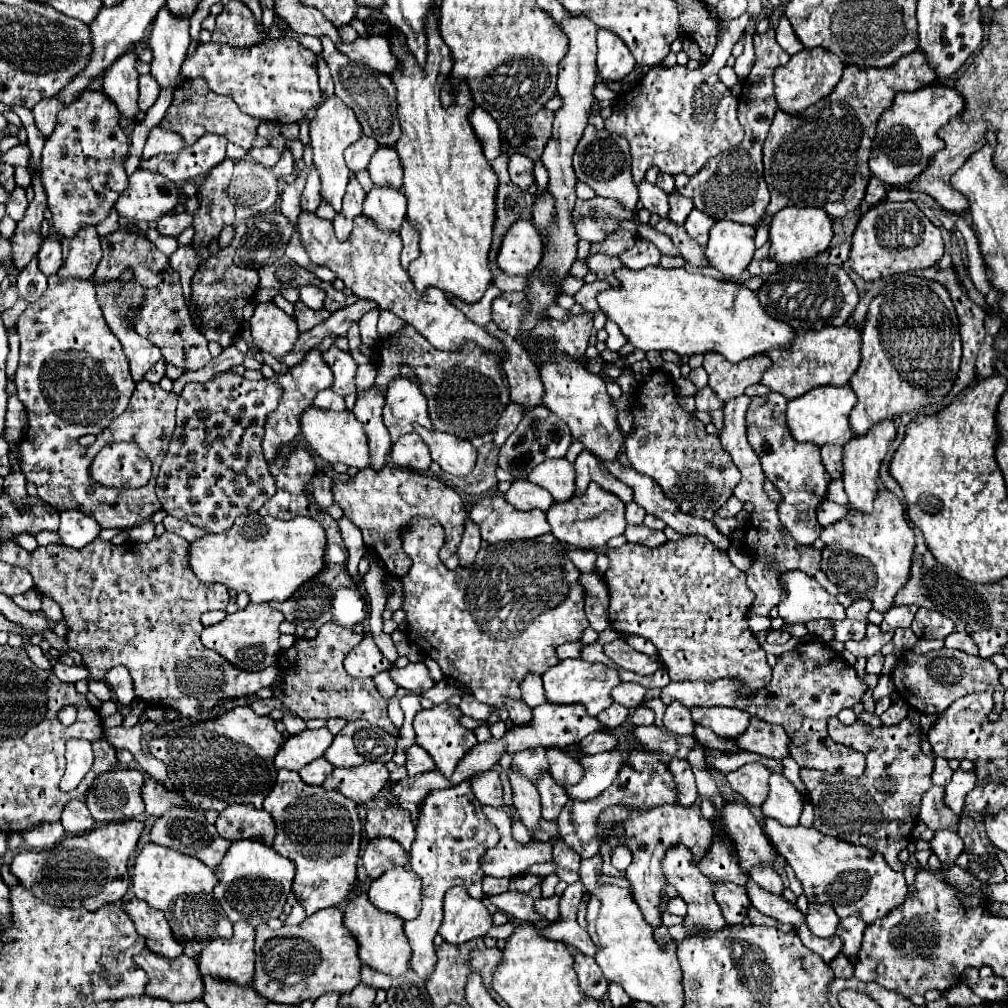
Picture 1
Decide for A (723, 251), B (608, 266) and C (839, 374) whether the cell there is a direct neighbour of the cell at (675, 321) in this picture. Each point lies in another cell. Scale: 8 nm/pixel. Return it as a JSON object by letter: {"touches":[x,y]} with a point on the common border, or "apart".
{"A":{"touches":[732,279]},"B":{"touches":[616,277]},"C":{"touches":[783,349]}}

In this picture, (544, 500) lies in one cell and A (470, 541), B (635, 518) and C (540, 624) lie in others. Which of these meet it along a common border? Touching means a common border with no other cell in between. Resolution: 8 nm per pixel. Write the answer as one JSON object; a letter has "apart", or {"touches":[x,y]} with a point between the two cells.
{"A":"apart","B":"apart","C":"apart"}

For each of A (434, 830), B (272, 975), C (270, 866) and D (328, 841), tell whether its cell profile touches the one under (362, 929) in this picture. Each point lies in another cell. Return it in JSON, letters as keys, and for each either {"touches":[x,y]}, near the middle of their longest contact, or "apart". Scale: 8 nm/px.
{"A":{"touches":[408,943]},"B":{"touches":[352,935]},"C":"apart","D":{"touches":[347,899]}}

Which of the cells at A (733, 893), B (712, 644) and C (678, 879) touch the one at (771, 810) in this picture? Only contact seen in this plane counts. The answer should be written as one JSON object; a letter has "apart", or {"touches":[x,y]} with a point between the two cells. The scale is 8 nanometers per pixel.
{"A":"apart","B":"apart","C":"apart"}

